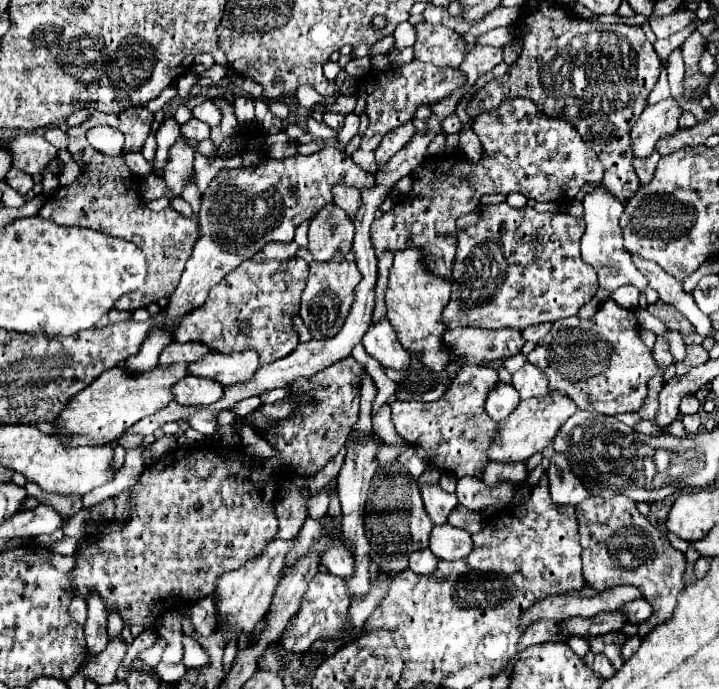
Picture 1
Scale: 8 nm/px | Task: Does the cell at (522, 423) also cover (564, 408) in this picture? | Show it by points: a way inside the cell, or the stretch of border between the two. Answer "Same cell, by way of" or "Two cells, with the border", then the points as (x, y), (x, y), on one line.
Same cell, by way of (545, 425)

